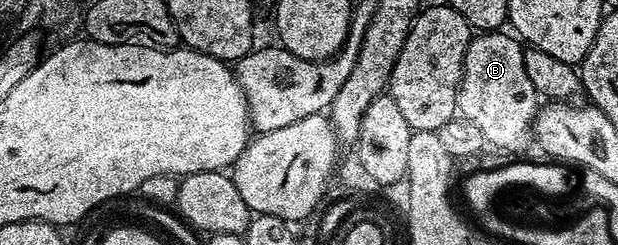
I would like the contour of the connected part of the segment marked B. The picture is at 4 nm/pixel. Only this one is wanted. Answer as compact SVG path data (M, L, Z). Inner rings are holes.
M482 31L471 36L458 88L458 113L480 127L487 146L495 145L510 153L520 152L526 144L529 146L539 108L536 87L532 87L532 79L524 71L523 42L506 31Z

